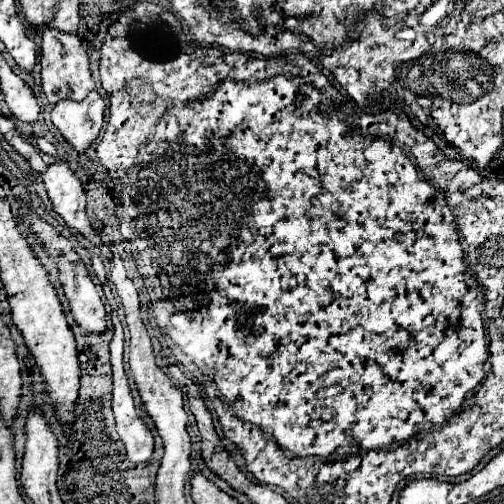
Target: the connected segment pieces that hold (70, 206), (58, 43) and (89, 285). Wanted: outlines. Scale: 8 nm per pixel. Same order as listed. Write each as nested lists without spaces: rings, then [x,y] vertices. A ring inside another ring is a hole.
[[[51,163],[43,173],[43,181],[55,211],[65,219],[65,223],[85,235],[93,245],[101,247],[101,237],[95,233],[85,215],[85,189],[75,177],[75,171],[69,167],[69,163]]]
[[[43,27],[41,37],[43,37],[43,43],[41,43],[41,51],[43,51],[41,77],[43,77],[43,91],[47,95],[47,101],[51,105],[55,105],[59,99],[73,99],[73,101],[85,99],[85,95],[95,89],[95,83],[91,79],[89,59],[87,59],[85,49],[81,47],[79,37],[75,33],[57,31],[51,27]]]
[[[63,255],[57,259],[59,267],[59,279],[65,289],[65,297],[71,303],[71,311],[75,315],[75,321],[93,333],[99,333],[105,329],[105,305],[97,293],[97,285],[91,281],[87,265],[79,259],[75,263],[69,263]]]

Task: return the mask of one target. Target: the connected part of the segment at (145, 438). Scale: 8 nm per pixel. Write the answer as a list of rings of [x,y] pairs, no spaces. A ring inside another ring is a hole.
[[[109,345],[109,351],[113,369],[113,415],[117,421],[117,433],[125,443],[129,461],[143,463],[153,453],[153,435],[135,411],[127,375],[123,371],[123,345]]]

